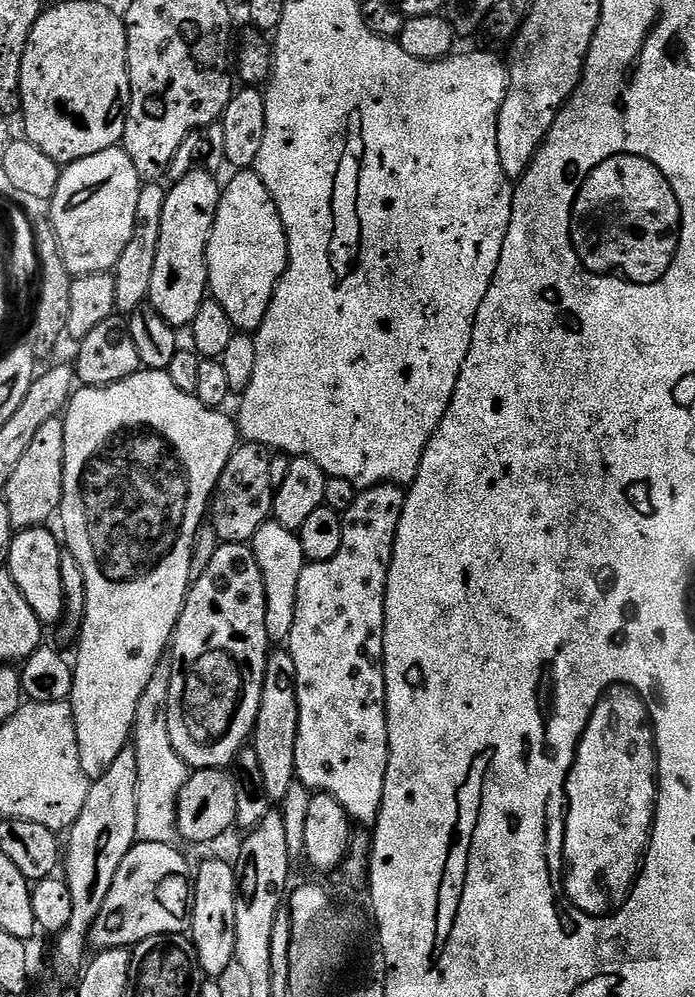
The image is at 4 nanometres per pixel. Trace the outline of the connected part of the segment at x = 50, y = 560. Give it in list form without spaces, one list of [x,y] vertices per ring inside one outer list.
[[[48,526],[19,529],[12,537],[12,545],[8,551],[6,571],[14,578],[14,586],[18,586],[18,590],[22,590],[22,598],[26,598],[26,602],[30,602],[30,610],[34,610],[34,614],[38,614],[40,623],[45,626],[51,626],[51,624],[56,626],[64,619],[62,558],[60,557],[62,544],[58,539],[57,533],[55,531],[52,533],[50,529],[51,527]]]

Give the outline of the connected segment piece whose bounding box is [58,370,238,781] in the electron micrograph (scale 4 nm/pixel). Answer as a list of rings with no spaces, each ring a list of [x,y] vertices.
[[[141,370],[126,378],[122,382],[108,384],[105,388],[81,387],[73,391],[63,413],[64,429],[66,430],[66,458],[64,459],[64,477],[62,478],[62,502],[58,513],[60,520],[59,531],[62,533],[63,547],[82,566],[82,578],[86,578],[86,610],[80,625],[78,641],[80,649],[74,656],[74,671],[72,674],[72,695],[70,703],[76,733],[78,734],[78,758],[82,758],[82,770],[86,770],[89,781],[102,778],[106,770],[110,770],[114,758],[122,754],[122,750],[129,747],[133,739],[135,726],[135,711],[138,698],[150,681],[150,674],[165,657],[166,651],[172,643],[172,634],[176,631],[176,623],[184,609],[184,599],[188,597],[188,590],[192,583],[190,578],[190,558],[194,546],[194,534],[205,523],[210,512],[212,492],[216,488],[222,470],[226,470],[226,462],[230,462],[232,451],[238,446],[238,429],[235,419],[227,416],[227,411],[208,408],[195,394],[178,390],[174,382],[170,382],[167,371],[153,372]]]

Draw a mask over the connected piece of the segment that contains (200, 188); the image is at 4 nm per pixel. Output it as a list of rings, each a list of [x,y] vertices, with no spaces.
[[[197,166],[191,172],[173,183],[167,189],[165,206],[162,208],[161,233],[158,239],[157,258],[154,263],[153,277],[147,299],[150,306],[169,326],[177,330],[187,329],[194,322],[194,314],[198,314],[198,306],[206,299],[208,292],[208,235],[214,226],[214,218],[220,205],[221,181],[216,181],[213,173]]]

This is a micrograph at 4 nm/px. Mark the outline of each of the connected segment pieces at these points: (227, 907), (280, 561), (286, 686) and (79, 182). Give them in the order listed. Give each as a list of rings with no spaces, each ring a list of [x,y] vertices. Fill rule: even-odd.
[[[204,860],[194,868],[192,886],[192,906],[190,909],[190,939],[196,949],[196,962],[201,973],[208,978],[223,977],[223,972],[233,967],[236,951],[234,950],[234,910],[236,909],[236,870],[224,860]]]
[[[275,522],[263,524],[250,542],[258,570],[262,570],[262,586],[266,590],[266,634],[273,645],[287,641],[290,630],[294,630],[294,610],[298,602],[298,578],[306,563],[302,542],[293,529]]]
[[[273,649],[267,658],[266,673],[263,674],[262,699],[250,742],[261,767],[267,796],[272,802],[281,802],[290,784],[296,780],[296,763],[294,762],[298,724],[296,678],[297,671],[294,667],[293,656],[287,649]]]
[[[120,146],[107,148],[98,154],[90,154],[90,158],[82,158],[73,164],[63,165],[58,178],[58,190],[54,190],[50,201],[50,215],[52,229],[58,238],[62,262],[66,262],[66,270],[73,278],[112,272],[116,267],[116,263],[122,257],[122,250],[130,242],[134,231],[134,214],[137,213],[141,187],[142,181],[138,170],[134,170],[134,162],[130,162],[130,158]]]

